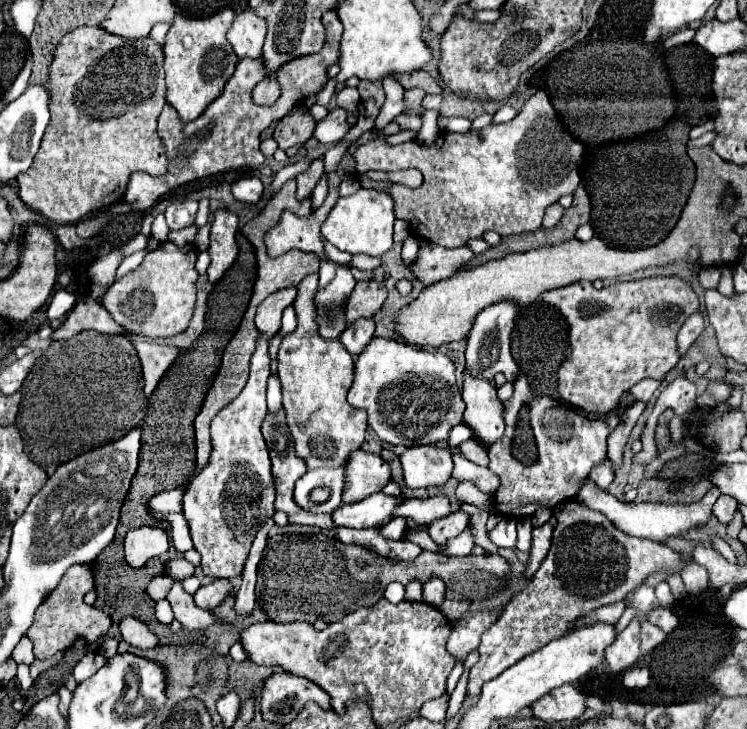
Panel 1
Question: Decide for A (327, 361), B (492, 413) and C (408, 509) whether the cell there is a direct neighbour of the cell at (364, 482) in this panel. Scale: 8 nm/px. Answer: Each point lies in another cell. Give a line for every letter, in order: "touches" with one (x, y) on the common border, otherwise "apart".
A: touches (350, 455)
B: apart
C: apart

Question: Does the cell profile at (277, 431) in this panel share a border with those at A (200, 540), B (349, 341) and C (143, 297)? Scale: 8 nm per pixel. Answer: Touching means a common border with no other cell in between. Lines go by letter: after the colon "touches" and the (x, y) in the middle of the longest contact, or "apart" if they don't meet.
A: touches (269, 459)
B: apart
C: apart

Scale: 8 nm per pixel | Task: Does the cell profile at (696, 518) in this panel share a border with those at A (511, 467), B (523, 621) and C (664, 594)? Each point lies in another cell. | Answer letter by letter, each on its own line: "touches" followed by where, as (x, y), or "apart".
A: touches (580, 487)
B: touches (621, 529)
C: apart

